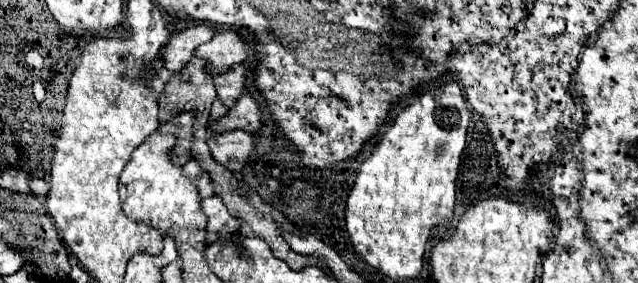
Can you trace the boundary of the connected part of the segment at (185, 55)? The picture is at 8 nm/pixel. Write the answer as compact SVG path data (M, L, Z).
M204 23L188 27L188 29L172 35L170 41L166 43L166 47L162 49L162 59L164 59L166 67L172 71L184 69L184 65L196 55L196 47L202 43L208 43L214 35L216 35L216 29L208 27Z

